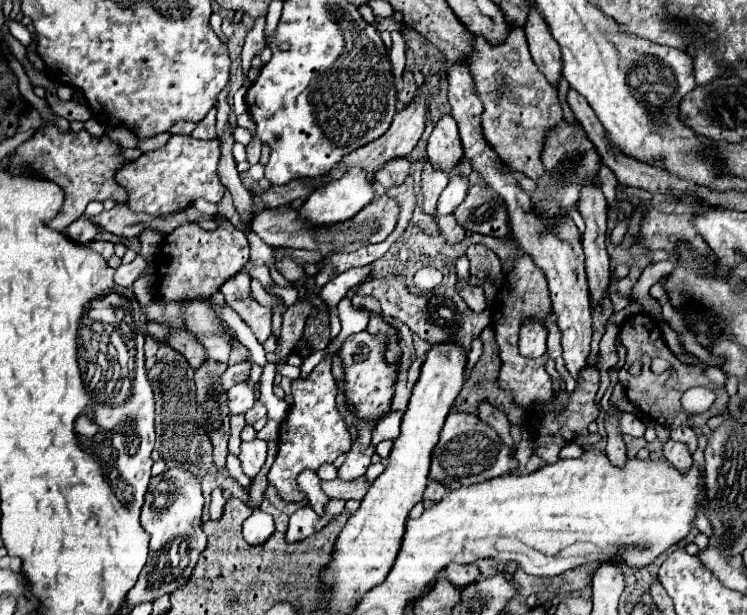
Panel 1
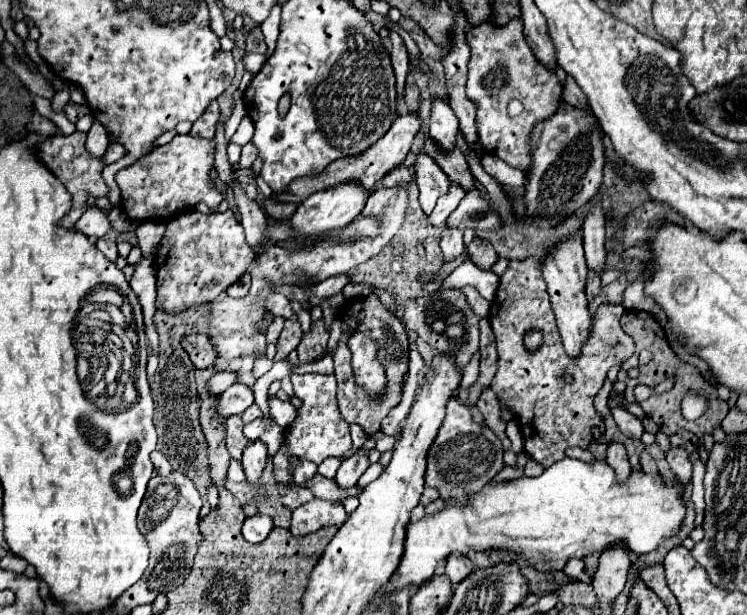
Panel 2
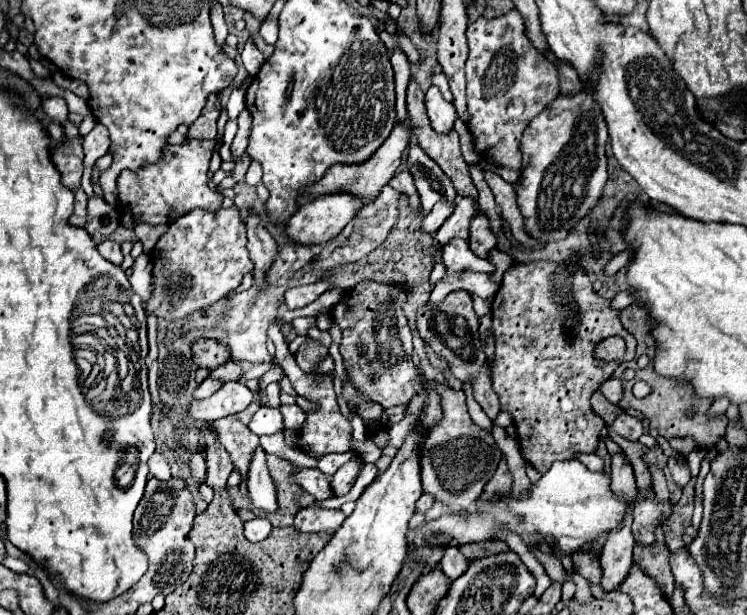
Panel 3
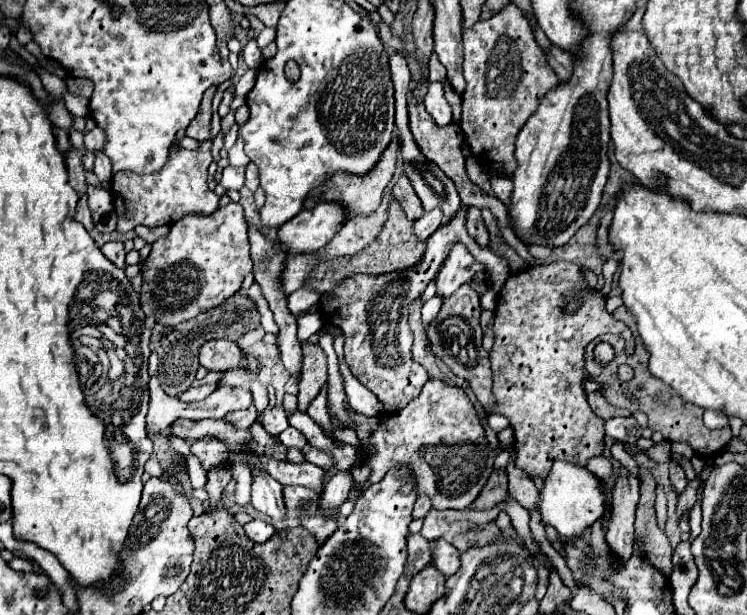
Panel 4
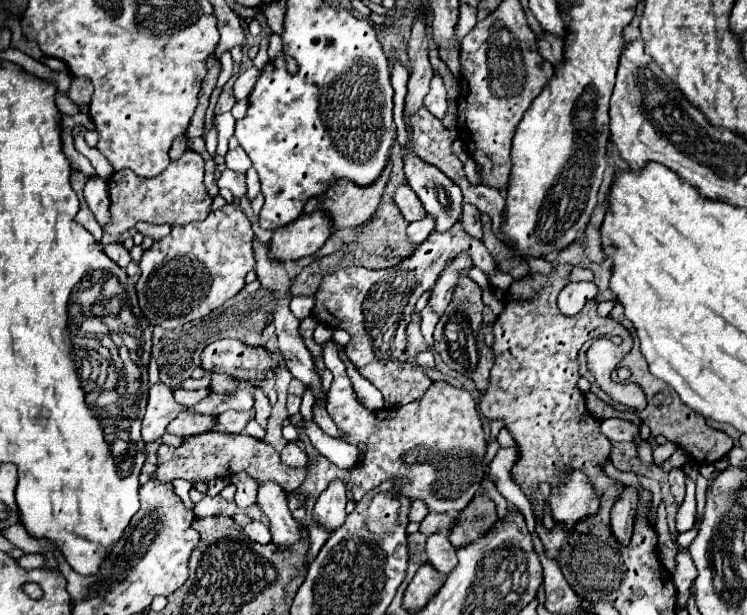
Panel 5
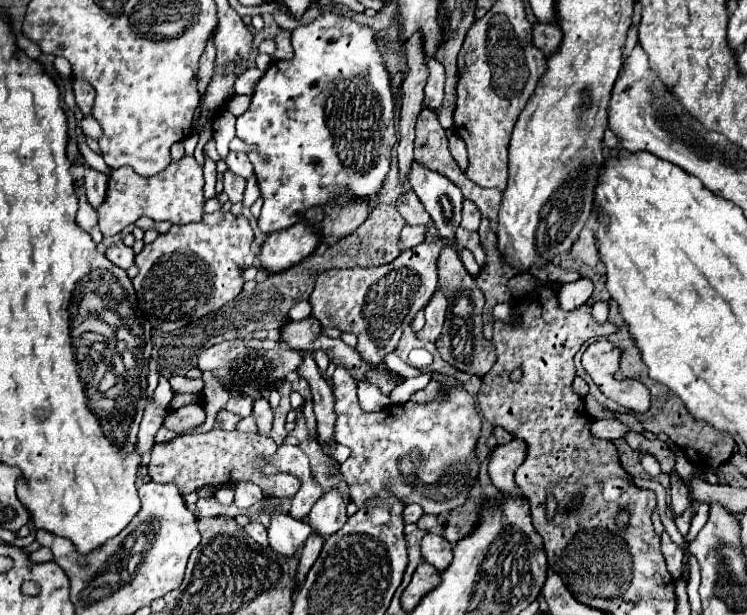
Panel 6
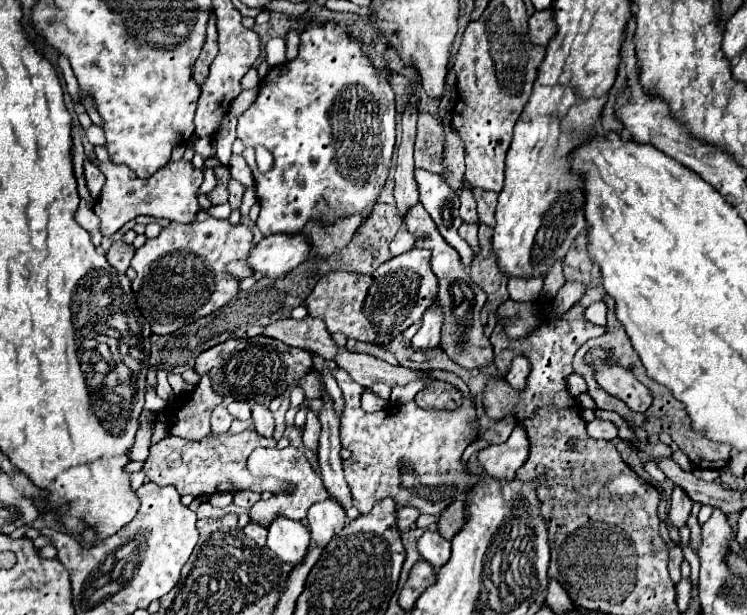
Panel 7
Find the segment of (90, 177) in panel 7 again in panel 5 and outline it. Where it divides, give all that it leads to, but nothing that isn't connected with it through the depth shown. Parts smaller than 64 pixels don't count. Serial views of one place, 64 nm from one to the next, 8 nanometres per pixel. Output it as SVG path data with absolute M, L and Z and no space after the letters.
M88 176L84 186L84 198L100 224L108 222L108 182L100 176Z

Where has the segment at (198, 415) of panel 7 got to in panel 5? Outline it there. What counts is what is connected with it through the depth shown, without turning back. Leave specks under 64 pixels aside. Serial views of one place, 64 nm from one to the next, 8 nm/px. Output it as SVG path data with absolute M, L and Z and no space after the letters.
M210 374L210 386L208 390L214 394L232 394L234 390L238 390L240 384L236 384L236 380L228 380L228 376L216 376Z

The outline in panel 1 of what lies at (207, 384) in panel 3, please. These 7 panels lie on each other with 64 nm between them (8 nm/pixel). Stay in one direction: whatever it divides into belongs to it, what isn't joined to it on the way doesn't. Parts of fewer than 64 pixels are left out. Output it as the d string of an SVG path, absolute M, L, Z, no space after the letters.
M242 362L242 364L236 364L236 366L228 366L228 370L220 376L220 386L224 390L232 388L234 384L238 382L244 382L250 374L250 362Z

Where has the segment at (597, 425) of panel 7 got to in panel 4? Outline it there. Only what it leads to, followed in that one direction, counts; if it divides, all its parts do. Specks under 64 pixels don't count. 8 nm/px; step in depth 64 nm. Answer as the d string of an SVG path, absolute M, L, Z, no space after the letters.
M632 416L630 418L610 418L606 420L604 430L606 430L606 436L622 444L636 444L636 440L642 436L642 428Z

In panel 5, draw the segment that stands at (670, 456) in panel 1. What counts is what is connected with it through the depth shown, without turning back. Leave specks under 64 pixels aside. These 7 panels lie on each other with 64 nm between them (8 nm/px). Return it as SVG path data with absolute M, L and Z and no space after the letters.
M672 468L670 470L670 486L672 486L672 494L678 506L682 506L684 502L684 492L686 492L686 484L684 484L684 472L680 468Z

